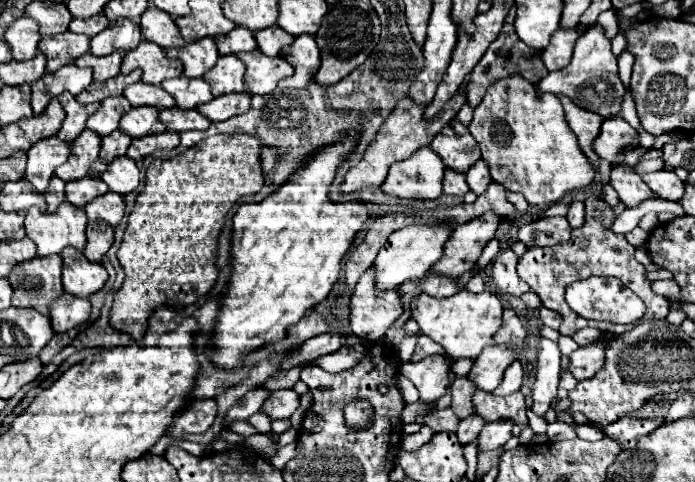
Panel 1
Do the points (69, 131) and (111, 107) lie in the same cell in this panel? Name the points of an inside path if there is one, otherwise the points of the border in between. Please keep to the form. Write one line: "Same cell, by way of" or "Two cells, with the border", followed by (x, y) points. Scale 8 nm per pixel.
Two cells, with the border (87, 127), (88, 118), (90, 118), (92, 114), (95, 114), (96, 110), (100, 109), (101, 101)

